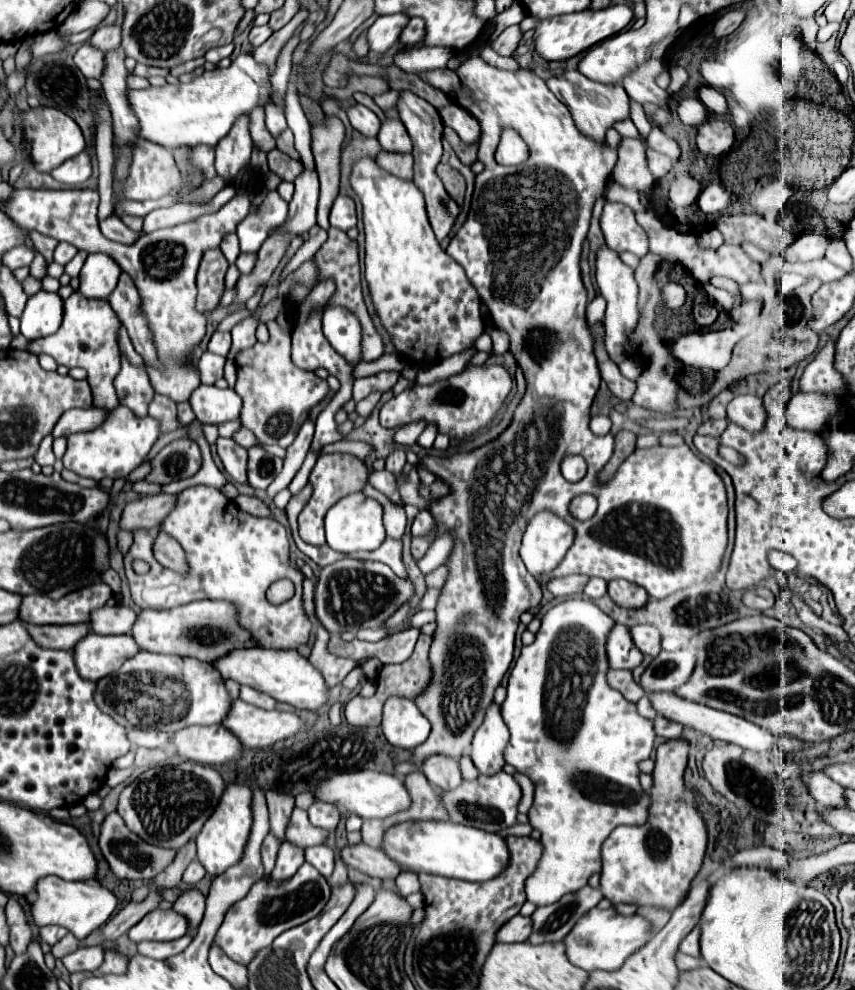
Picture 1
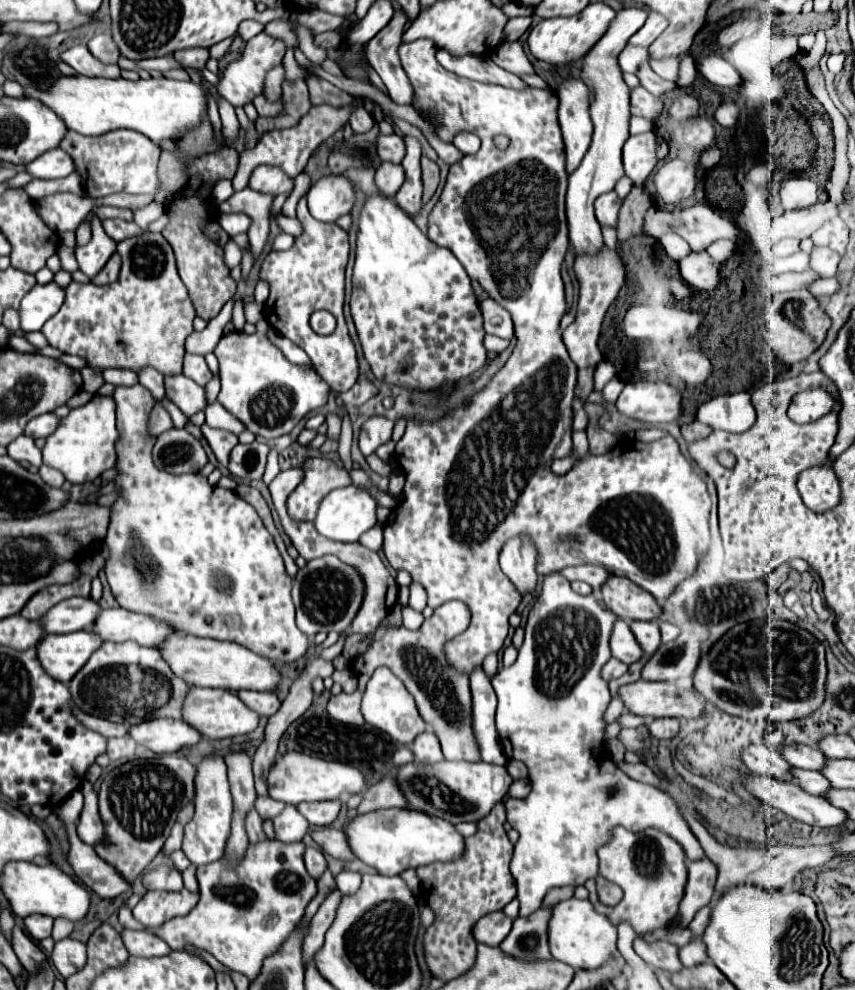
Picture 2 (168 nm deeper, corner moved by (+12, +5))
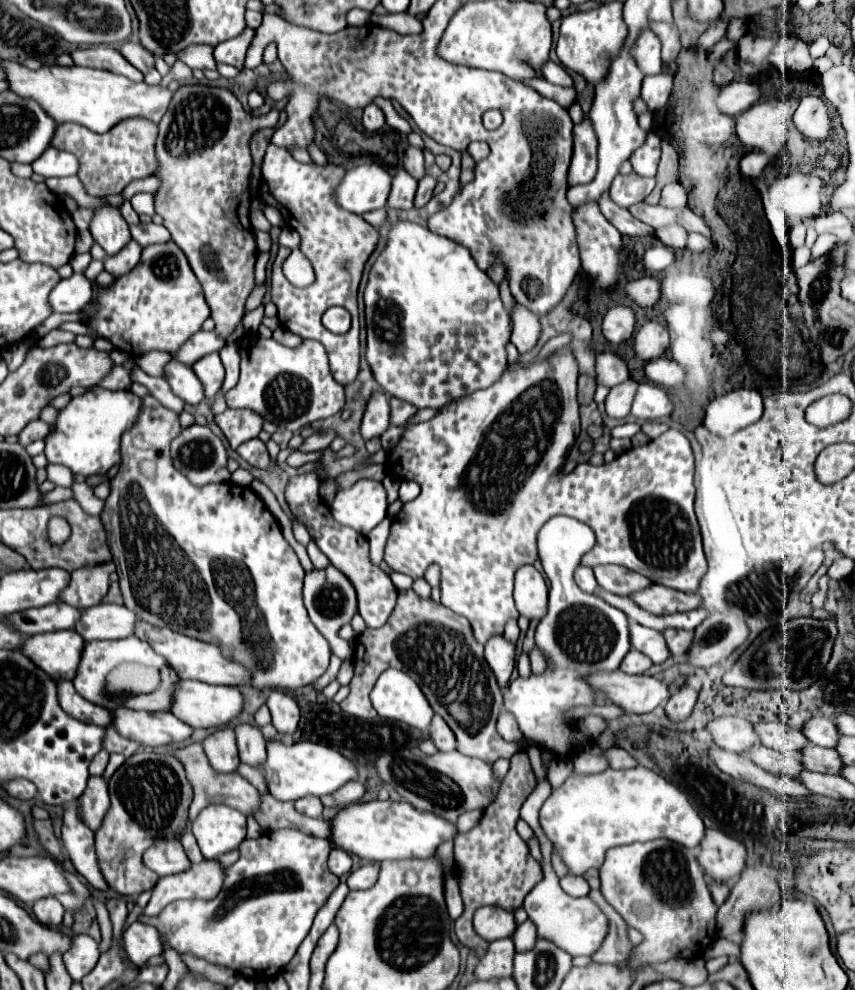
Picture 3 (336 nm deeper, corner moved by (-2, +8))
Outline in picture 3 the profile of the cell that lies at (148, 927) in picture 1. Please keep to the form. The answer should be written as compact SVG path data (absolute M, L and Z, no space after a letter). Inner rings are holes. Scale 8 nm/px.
M202 860L200 864L192 864L192 868L182 874L164 876L158 880L158 884L152 888L152 898L150 898L148 906L144 908L144 914L158 916L170 902L176 902L176 900L190 900L190 898L212 900L220 892L222 882L224 882L224 868L216 860Z

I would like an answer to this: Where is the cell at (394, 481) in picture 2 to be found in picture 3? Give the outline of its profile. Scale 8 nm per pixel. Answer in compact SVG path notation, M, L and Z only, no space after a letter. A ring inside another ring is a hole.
M362 478L348 490L340 490L330 510L338 524L350 526L366 536L386 518L388 496L382 482Z

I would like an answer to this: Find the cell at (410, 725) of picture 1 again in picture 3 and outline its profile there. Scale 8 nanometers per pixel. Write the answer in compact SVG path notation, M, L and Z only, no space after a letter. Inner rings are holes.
M396 668L380 674L370 692L370 700L378 716L404 722L422 732L428 730L434 716L420 686Z

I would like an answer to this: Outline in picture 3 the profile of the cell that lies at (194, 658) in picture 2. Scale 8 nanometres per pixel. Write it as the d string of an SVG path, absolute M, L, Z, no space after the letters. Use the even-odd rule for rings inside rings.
M148 622L138 624L136 636L140 640L146 640L160 656L164 656L182 680L190 678L190 680L206 682L206 684L216 684L216 686L248 686L250 684L252 672L248 672L248 668L242 668L240 662L226 658L216 644L208 644L202 640L188 638L180 632L170 630L170 628L156 628Z

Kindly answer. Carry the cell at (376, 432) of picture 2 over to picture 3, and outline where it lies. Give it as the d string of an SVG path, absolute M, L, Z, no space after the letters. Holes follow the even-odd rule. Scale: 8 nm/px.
M378 392L370 398L366 414L362 418L362 436L364 440L380 438L390 428L390 404L384 392Z

